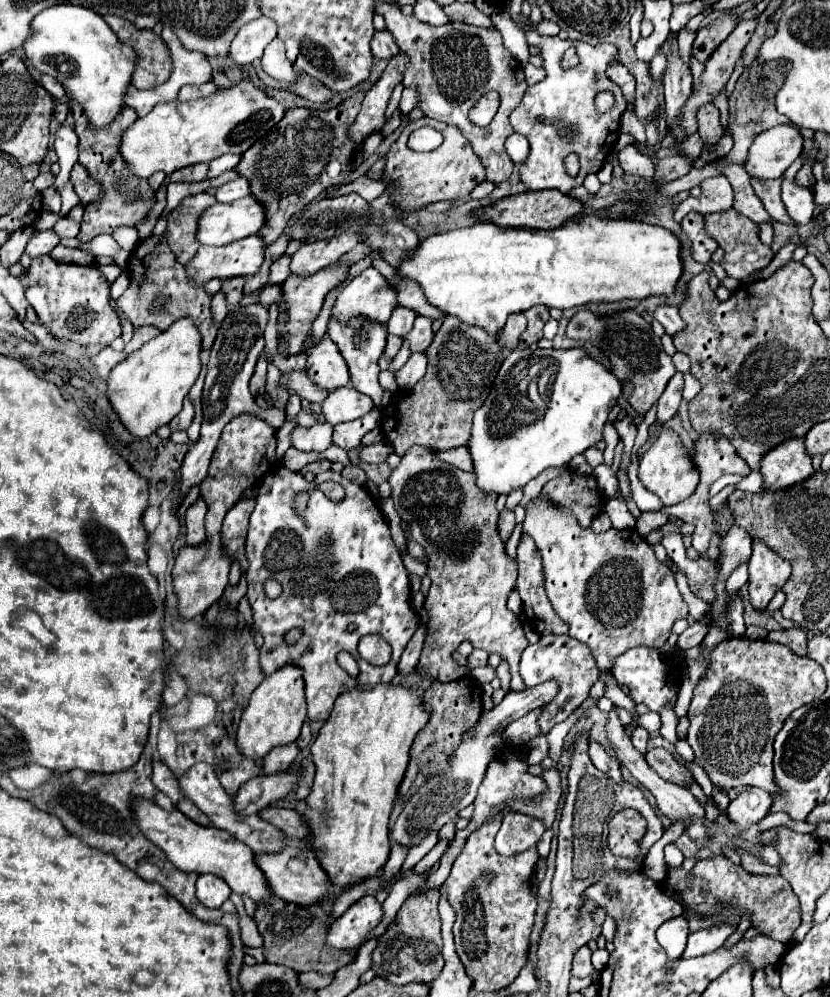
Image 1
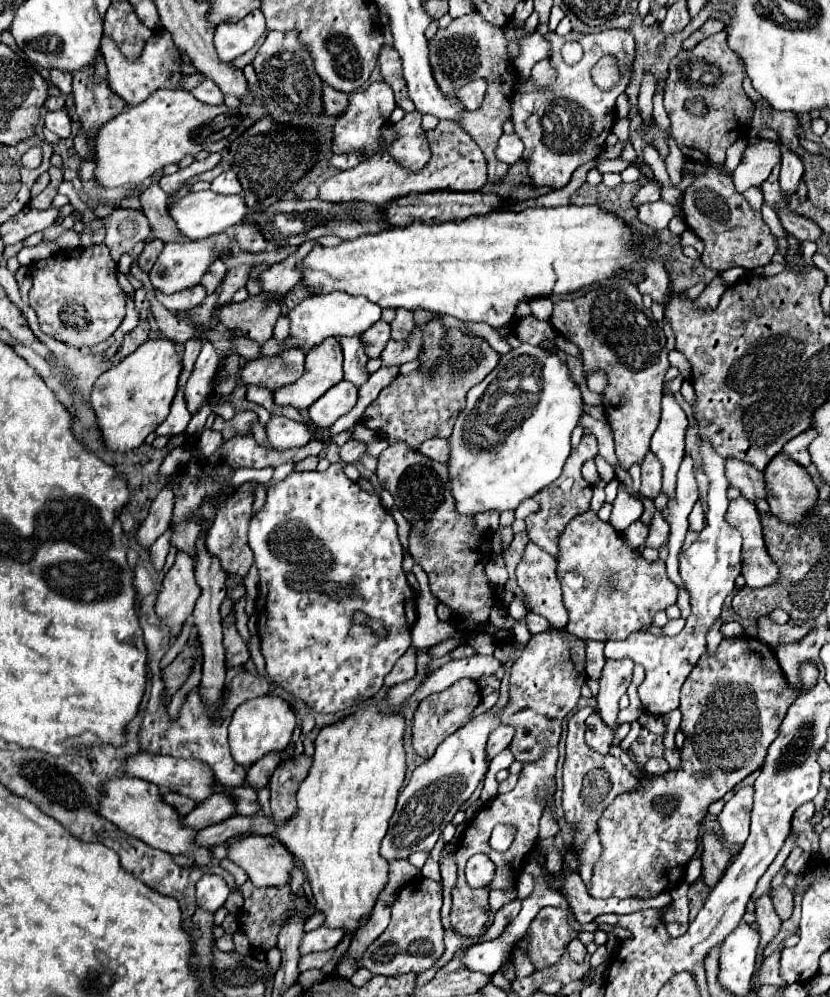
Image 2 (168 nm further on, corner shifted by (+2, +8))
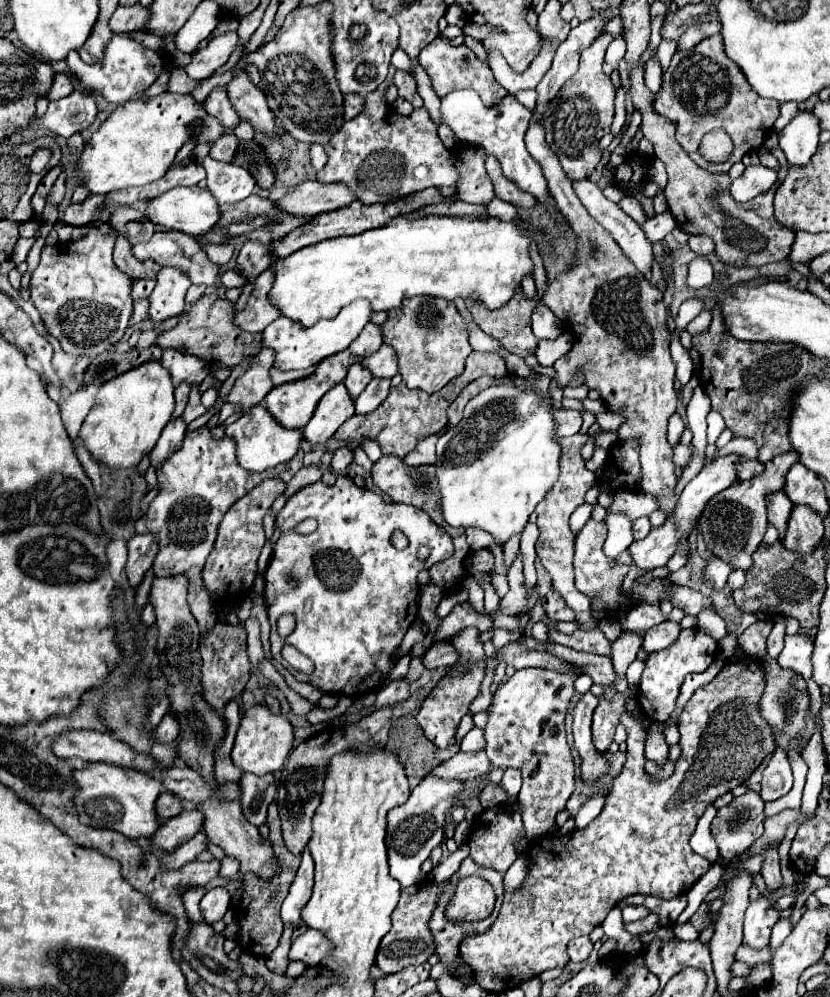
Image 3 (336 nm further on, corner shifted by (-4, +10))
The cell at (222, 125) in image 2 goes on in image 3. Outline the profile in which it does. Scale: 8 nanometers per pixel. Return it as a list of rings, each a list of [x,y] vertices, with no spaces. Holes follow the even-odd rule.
[[[165,91],[155,97],[135,97],[119,105],[99,127],[99,131],[93,133],[79,159],[77,179],[85,179],[87,189],[99,195],[135,185],[147,185],[167,173],[177,151],[185,143],[215,143],[223,133],[225,127],[213,115],[207,115],[203,105],[191,95]]]

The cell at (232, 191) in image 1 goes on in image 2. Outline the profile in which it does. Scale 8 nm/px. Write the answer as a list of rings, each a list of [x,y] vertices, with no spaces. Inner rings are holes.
[[[225,171],[211,181],[211,191],[221,193],[221,195],[239,195],[241,183],[237,181],[237,175],[233,171]]]

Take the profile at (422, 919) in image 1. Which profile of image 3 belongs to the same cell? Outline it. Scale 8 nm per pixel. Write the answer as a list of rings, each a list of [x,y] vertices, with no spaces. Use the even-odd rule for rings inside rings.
[[[423,881],[423,883],[417,883],[417,885],[411,885],[411,887],[405,887],[401,889],[401,899],[399,899],[399,905],[395,907],[393,915],[391,915],[391,921],[393,921],[393,927],[391,931],[383,937],[381,945],[379,945],[379,951],[377,951],[377,967],[383,971],[383,973],[397,973],[409,965],[421,965],[425,963],[433,953],[435,953],[435,939],[431,935],[431,929],[427,927],[435,907],[437,907],[437,899],[439,895],[443,893],[443,887],[447,885],[447,881]]]

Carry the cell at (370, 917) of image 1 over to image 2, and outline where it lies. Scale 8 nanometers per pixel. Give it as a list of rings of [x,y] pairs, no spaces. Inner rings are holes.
[[[319,927],[315,931],[309,931],[303,935],[301,945],[299,945],[299,953],[307,955],[307,953],[321,953],[321,951],[329,951],[335,949],[337,943],[343,939],[343,931],[339,929],[329,929],[329,927]]]

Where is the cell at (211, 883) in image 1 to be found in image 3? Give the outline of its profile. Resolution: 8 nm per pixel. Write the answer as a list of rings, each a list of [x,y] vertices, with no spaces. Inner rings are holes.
[[[225,887],[209,889],[201,899],[201,913],[203,913],[205,921],[211,925],[211,923],[223,919],[225,911],[229,907],[229,901],[231,901],[231,895]]]

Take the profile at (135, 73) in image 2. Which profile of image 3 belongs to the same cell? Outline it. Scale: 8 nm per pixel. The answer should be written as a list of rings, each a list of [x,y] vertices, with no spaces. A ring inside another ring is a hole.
[[[113,35],[109,45],[107,45],[107,57],[103,63],[99,65],[87,65],[81,61],[79,53],[71,51],[71,55],[67,57],[67,67],[69,67],[69,73],[73,77],[77,77],[77,81],[91,93],[95,95],[101,95],[105,97],[109,103],[125,103],[129,99],[133,99],[137,93],[145,91],[151,83],[157,81],[157,77],[163,73],[163,67],[167,69],[169,63],[167,59],[163,61],[163,55],[153,51],[153,49],[147,49],[143,45],[139,45],[137,41],[129,39],[129,37],[117,37]]]

